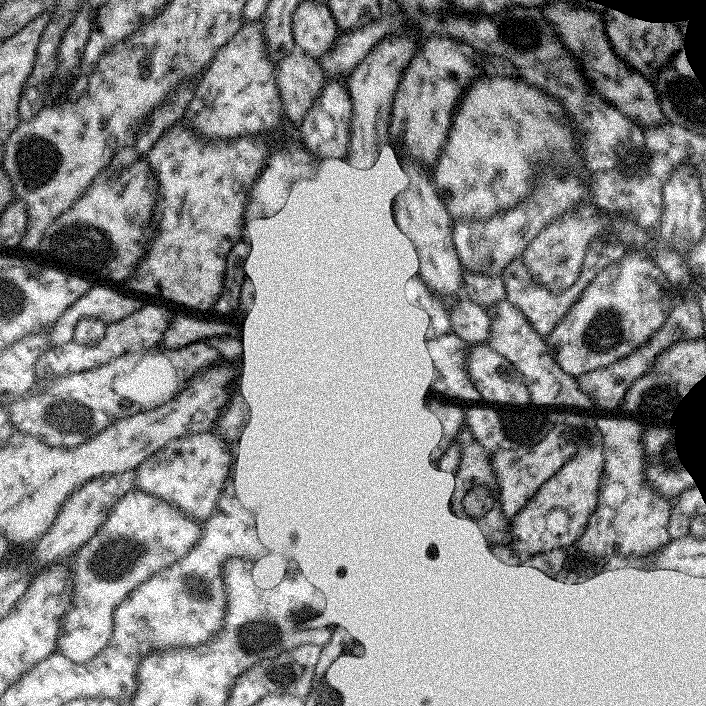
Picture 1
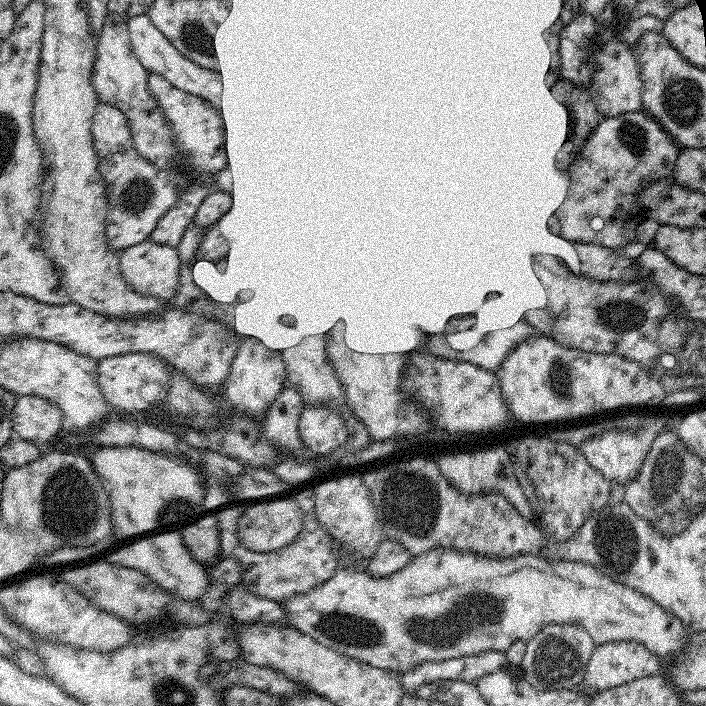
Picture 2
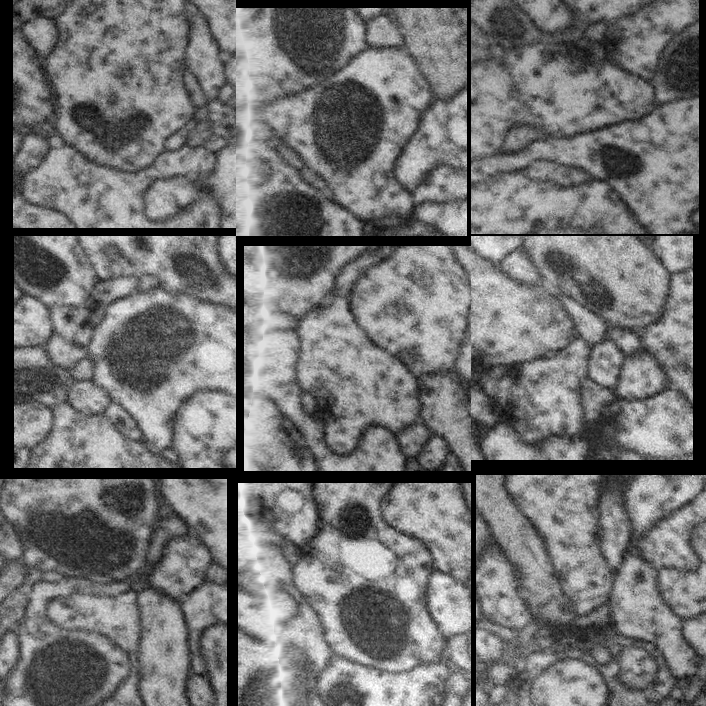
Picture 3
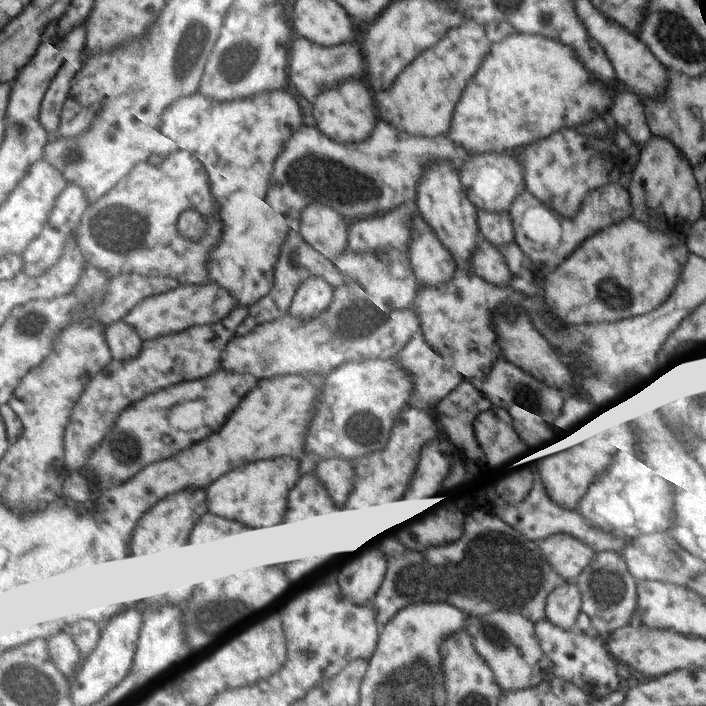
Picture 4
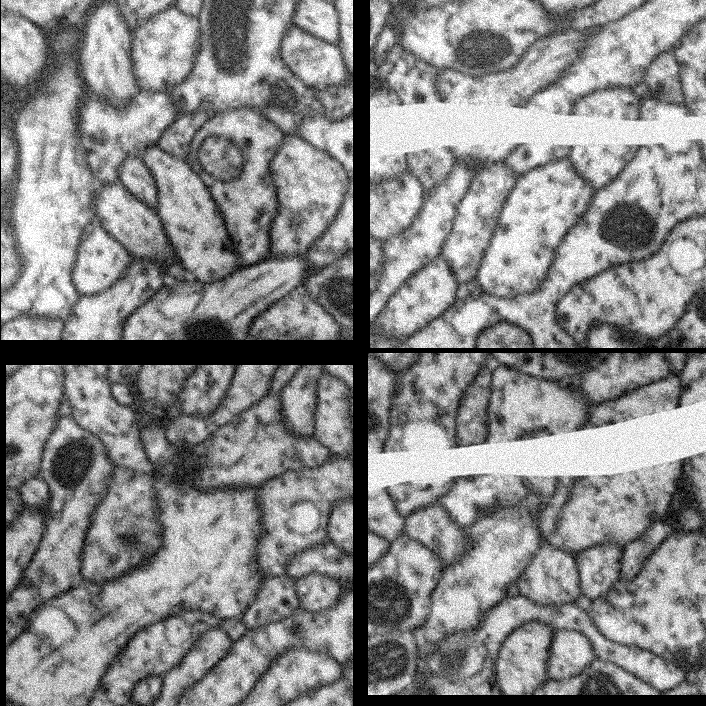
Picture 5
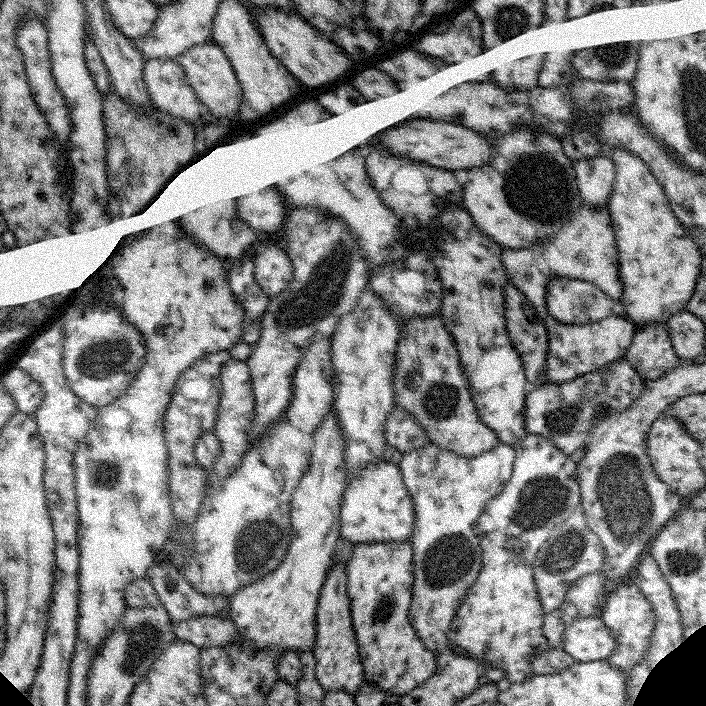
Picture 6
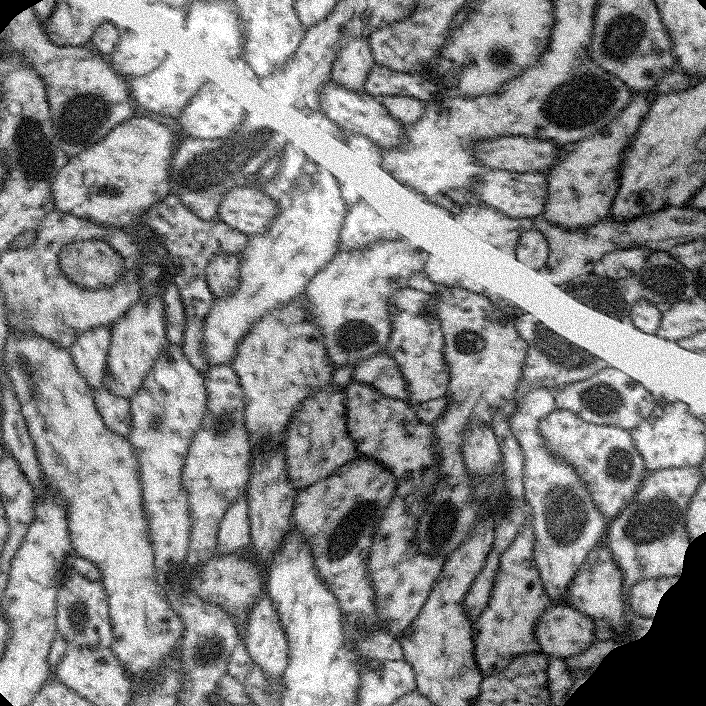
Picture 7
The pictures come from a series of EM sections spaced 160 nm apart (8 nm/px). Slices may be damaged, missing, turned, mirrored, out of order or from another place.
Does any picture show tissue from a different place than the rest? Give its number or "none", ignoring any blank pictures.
3

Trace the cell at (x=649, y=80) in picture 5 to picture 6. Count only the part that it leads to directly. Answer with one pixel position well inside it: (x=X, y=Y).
(x=404, y=431)

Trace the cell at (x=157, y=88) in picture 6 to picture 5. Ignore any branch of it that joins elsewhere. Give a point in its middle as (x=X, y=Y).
(x=334, y=424)

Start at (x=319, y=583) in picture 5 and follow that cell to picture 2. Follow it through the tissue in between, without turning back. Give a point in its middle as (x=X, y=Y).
(x=322, y=430)

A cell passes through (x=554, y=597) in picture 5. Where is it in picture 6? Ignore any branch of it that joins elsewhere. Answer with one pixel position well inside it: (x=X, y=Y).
(x=650, y=353)

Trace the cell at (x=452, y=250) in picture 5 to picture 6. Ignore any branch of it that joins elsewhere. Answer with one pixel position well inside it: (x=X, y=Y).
(x=337, y=651)

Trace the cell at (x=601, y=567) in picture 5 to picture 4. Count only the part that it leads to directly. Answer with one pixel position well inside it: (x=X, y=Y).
(x=562, y=605)

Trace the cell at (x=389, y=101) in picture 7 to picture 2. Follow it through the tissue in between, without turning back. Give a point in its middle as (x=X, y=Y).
(x=218, y=204)

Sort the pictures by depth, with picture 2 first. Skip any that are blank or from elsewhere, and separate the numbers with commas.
2, 7, 4, 1, 6, 5

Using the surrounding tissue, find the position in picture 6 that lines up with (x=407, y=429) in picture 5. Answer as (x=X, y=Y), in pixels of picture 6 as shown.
(x=475, y=373)

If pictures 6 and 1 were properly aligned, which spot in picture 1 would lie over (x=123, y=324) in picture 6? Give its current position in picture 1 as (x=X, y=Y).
(x=115, y=232)

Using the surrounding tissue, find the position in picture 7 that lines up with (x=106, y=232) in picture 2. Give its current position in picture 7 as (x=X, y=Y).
(x=376, y=23)

